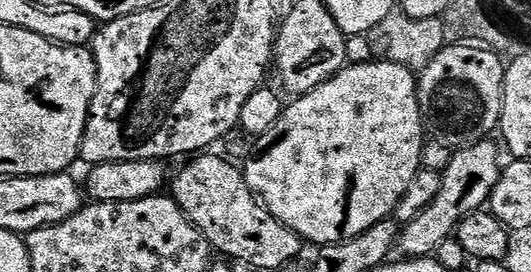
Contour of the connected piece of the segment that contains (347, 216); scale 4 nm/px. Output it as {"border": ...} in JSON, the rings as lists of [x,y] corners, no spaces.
{"border":[[[382,59],[351,63],[344,67],[336,77],[331,77],[325,83],[321,83],[304,97],[294,98],[284,108],[281,119],[277,119],[277,123],[273,127],[269,127],[265,136],[258,138],[259,154],[248,159],[247,165],[245,164],[243,169],[243,178],[247,180],[247,186],[262,201],[265,208],[304,242],[312,241],[315,247],[341,243],[361,235],[361,231],[369,231],[369,227],[373,227],[373,223],[388,220],[394,214],[401,195],[405,195],[409,183],[413,183],[413,175],[417,175],[417,171],[423,164],[425,144],[423,133],[425,134],[425,122],[419,106],[419,86],[416,74],[412,70]]]}

